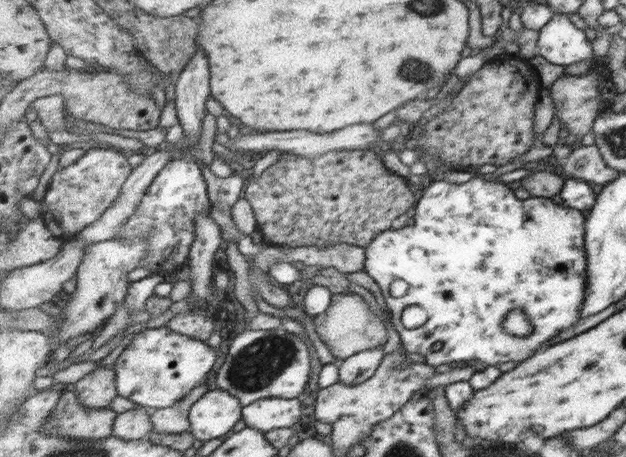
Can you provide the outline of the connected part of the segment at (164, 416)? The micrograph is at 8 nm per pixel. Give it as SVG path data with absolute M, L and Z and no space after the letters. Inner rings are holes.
M204 380L184 399L179 400L174 406L153 411L151 415L154 423L153 431L161 433L183 433L191 430L190 409L208 392L208 384Z

